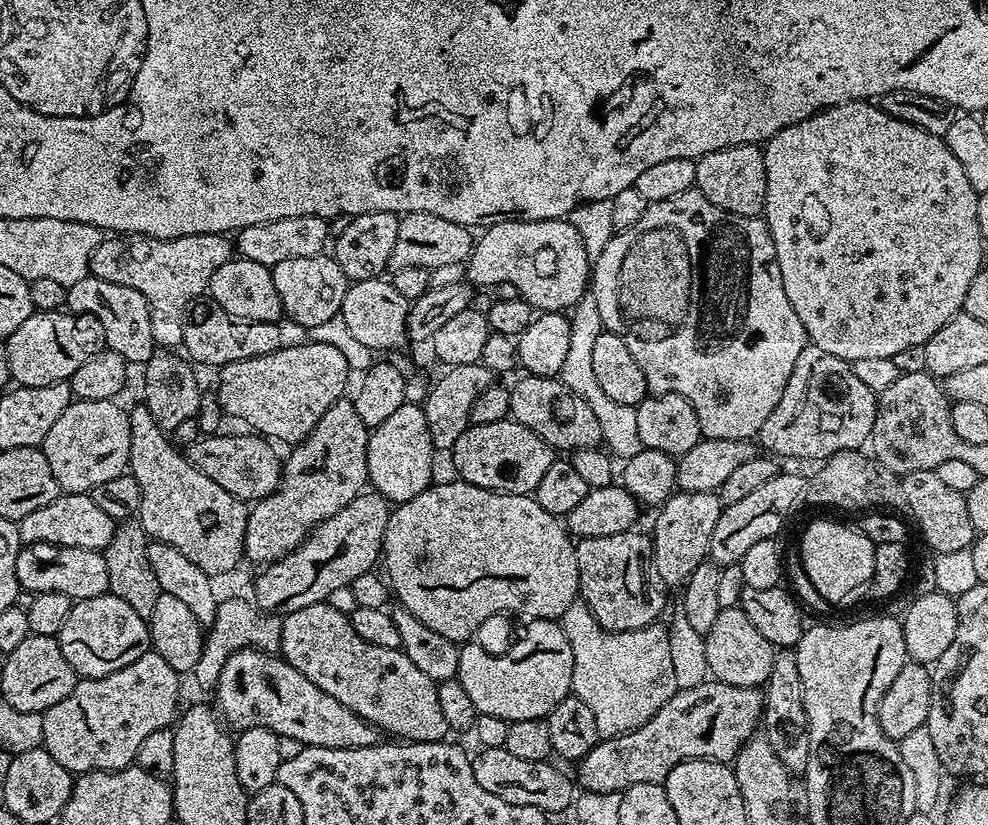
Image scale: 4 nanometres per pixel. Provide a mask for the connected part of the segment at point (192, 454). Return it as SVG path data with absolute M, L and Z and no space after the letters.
M259 434L247 435L208 436L205 440L203 438L197 438L187 445L186 455L195 468L202 470L202 474L206 474L206 478L218 482L218 486L222 486L222 490L234 494L242 501L255 502L257 500L264 500L270 494L276 492L276 488L280 485L280 477L282 475L282 456L279 456L272 449L275 447L265 437Z

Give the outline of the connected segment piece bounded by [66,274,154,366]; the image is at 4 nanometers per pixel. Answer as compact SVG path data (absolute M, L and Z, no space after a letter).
M91 274L78 282L67 285L67 290L66 308L69 313L85 312L86 315L93 316L100 323L101 330L104 331L104 340L108 343L105 345L127 360L129 365L147 364L154 351L152 323L146 298L142 298L138 290L130 290L130 286L118 286L118 282L106 282Z

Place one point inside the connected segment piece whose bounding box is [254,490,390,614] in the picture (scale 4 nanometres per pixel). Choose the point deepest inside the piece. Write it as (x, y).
(350, 543)

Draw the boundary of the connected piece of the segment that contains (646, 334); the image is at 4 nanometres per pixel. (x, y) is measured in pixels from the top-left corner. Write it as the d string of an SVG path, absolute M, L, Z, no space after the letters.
M695 190L683 192L674 198L663 200L657 204L649 204L646 214L642 214L642 218L638 218L638 222L634 222L634 226L630 226L630 230L616 232L615 235L613 235L612 240L606 242L606 250L602 250L602 254L591 265L590 294L598 302L598 314L604 323L604 331L618 334L618 338L622 338L622 342L626 342L626 347L630 350L630 354L634 354L634 362L638 362L638 366L642 366L642 374L646 374L649 393L659 394L661 392L673 392L682 398L686 398L686 402L690 402L690 406L694 406L694 410L698 414L701 433L709 440L751 441L753 437L759 433L762 422L766 422L766 418L770 418L774 406L778 406L778 402L782 398L782 390L786 390L786 382L790 382L790 370L794 370L794 362L798 362L798 354L802 354L804 345L809 343L808 335L802 326L802 322L798 322L798 314L794 314L794 306L790 306L790 298L786 298L786 290L782 290L782 274L780 273L778 262L776 261L774 242L772 241L772 235L770 234L767 223L765 223L763 219L755 216L730 214L726 210L714 206L714 202L710 202L703 194Z

